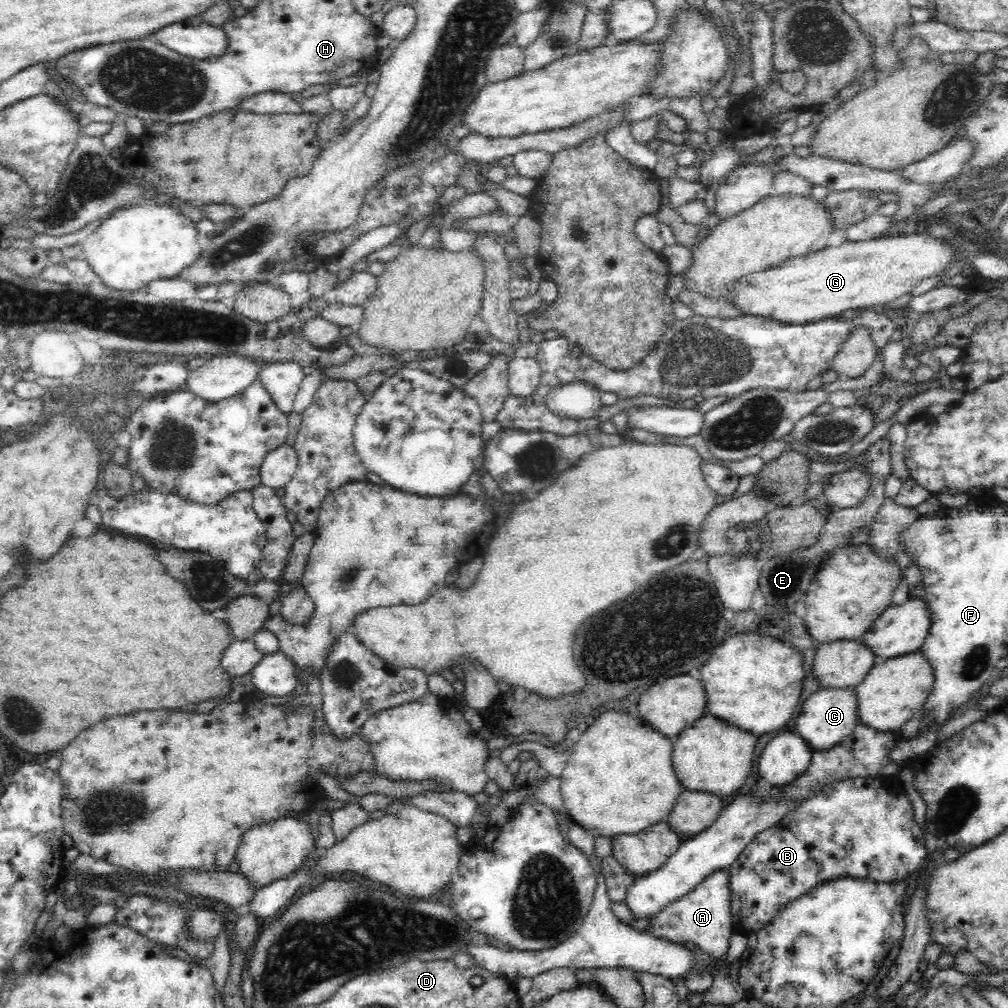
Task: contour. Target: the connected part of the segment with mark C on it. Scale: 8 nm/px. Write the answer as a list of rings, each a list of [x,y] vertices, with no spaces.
[[[819,687],[816,692],[805,699],[801,708],[801,714],[796,720],[796,733],[800,735],[808,747],[816,752],[830,750],[834,744],[846,739],[854,732],[859,723],[857,711],[857,696],[855,687],[824,688]]]

